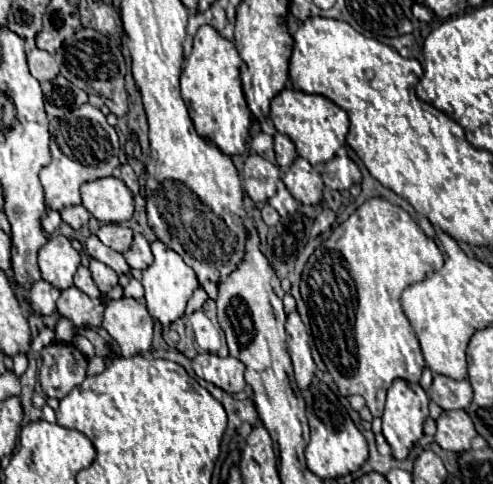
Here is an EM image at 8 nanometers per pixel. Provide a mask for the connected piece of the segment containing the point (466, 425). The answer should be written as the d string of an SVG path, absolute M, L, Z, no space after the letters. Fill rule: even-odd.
M442 411L436 419L436 443L442 449L462 453L470 449L470 441L476 437L476 429L466 411Z

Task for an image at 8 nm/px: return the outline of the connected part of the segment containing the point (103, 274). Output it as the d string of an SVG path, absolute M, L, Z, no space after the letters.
M90 257L88 269L90 269L90 273L92 273L94 283L98 285L98 289L100 289L102 293L108 293L114 285L118 285L118 275L116 275L116 271L112 271L112 267L100 263L98 259L92 259L92 257Z

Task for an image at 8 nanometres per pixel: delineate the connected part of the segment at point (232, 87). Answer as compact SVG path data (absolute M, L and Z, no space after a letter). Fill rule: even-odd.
M204 25L194 37L192 53L184 61L184 69L180 75L182 99L188 105L196 131L214 141L226 155L244 153L252 125L252 113L248 109L240 83L240 63L242 59L234 43L222 37L214 27Z

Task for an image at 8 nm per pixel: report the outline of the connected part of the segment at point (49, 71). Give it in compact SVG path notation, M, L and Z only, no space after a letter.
M32 49L28 51L28 65L30 65L30 73L42 83L42 81L50 81L60 73L60 67L56 64L56 59L42 49Z

